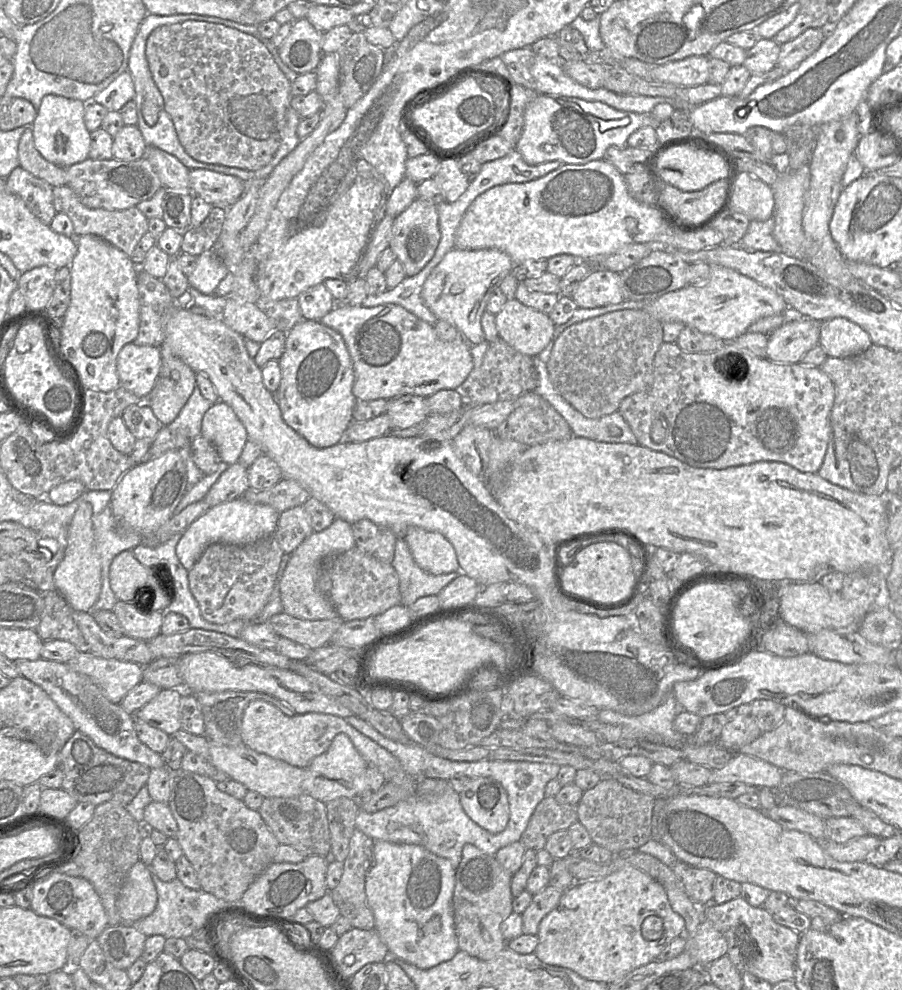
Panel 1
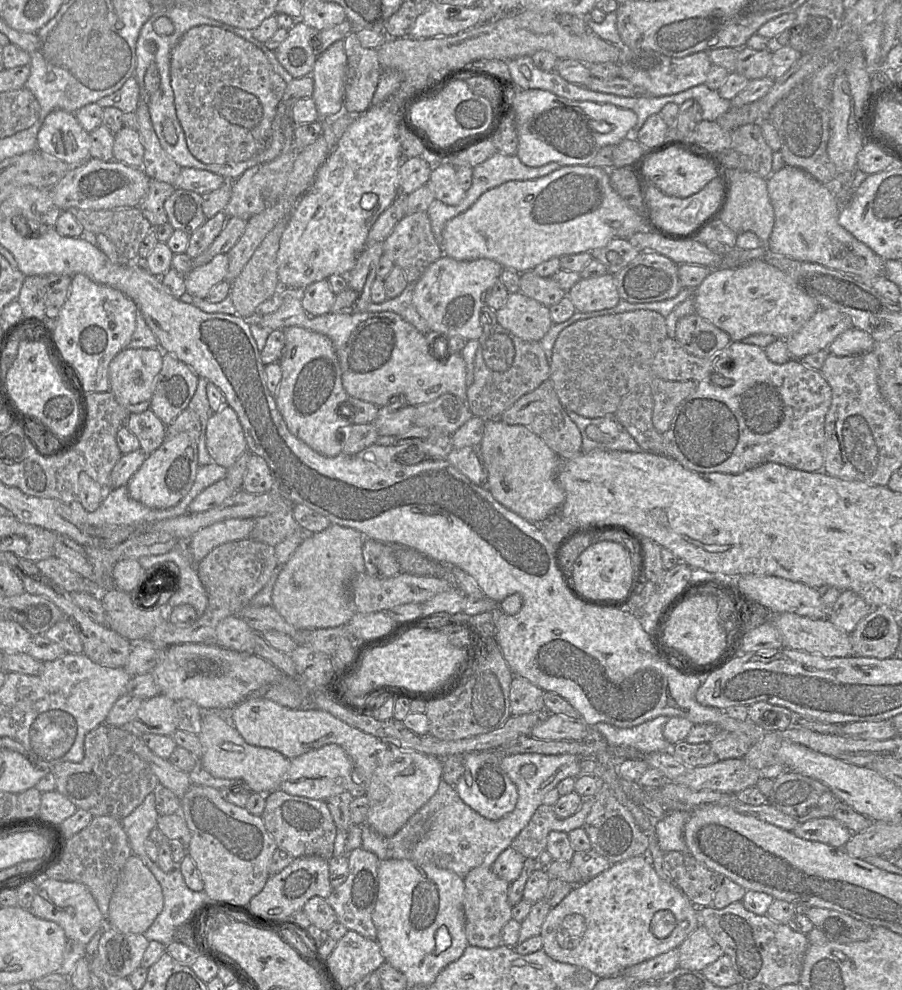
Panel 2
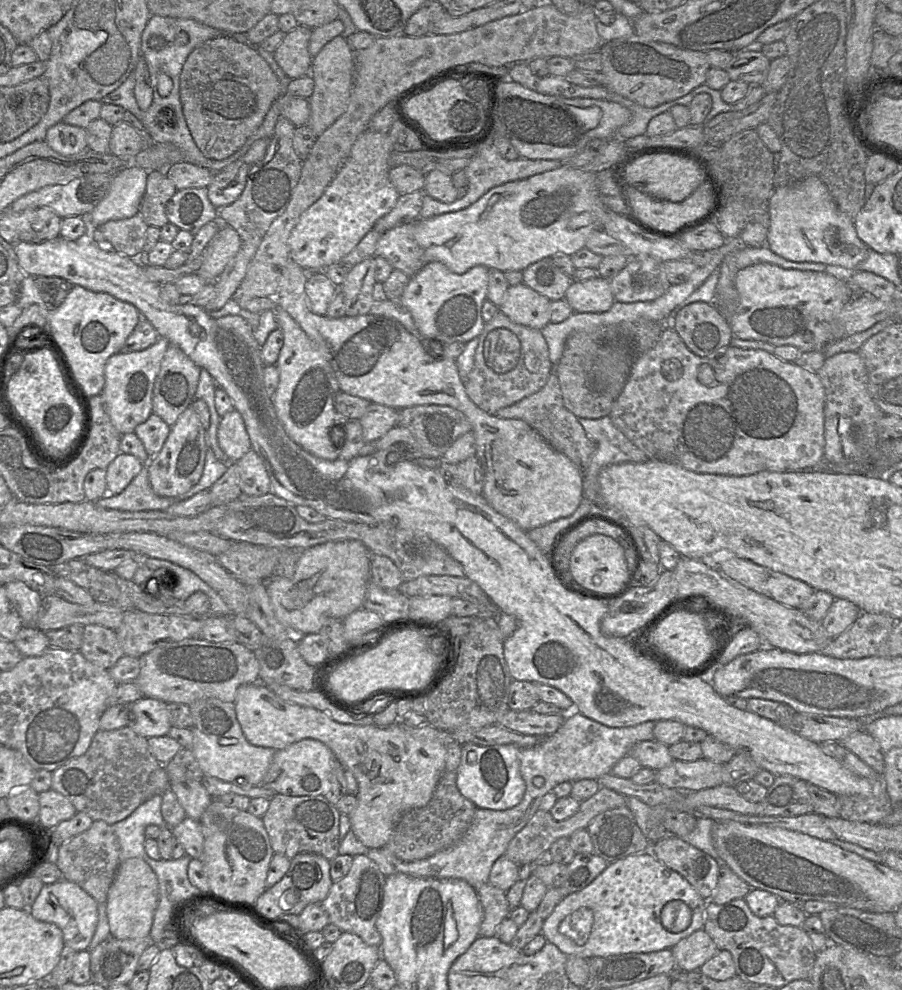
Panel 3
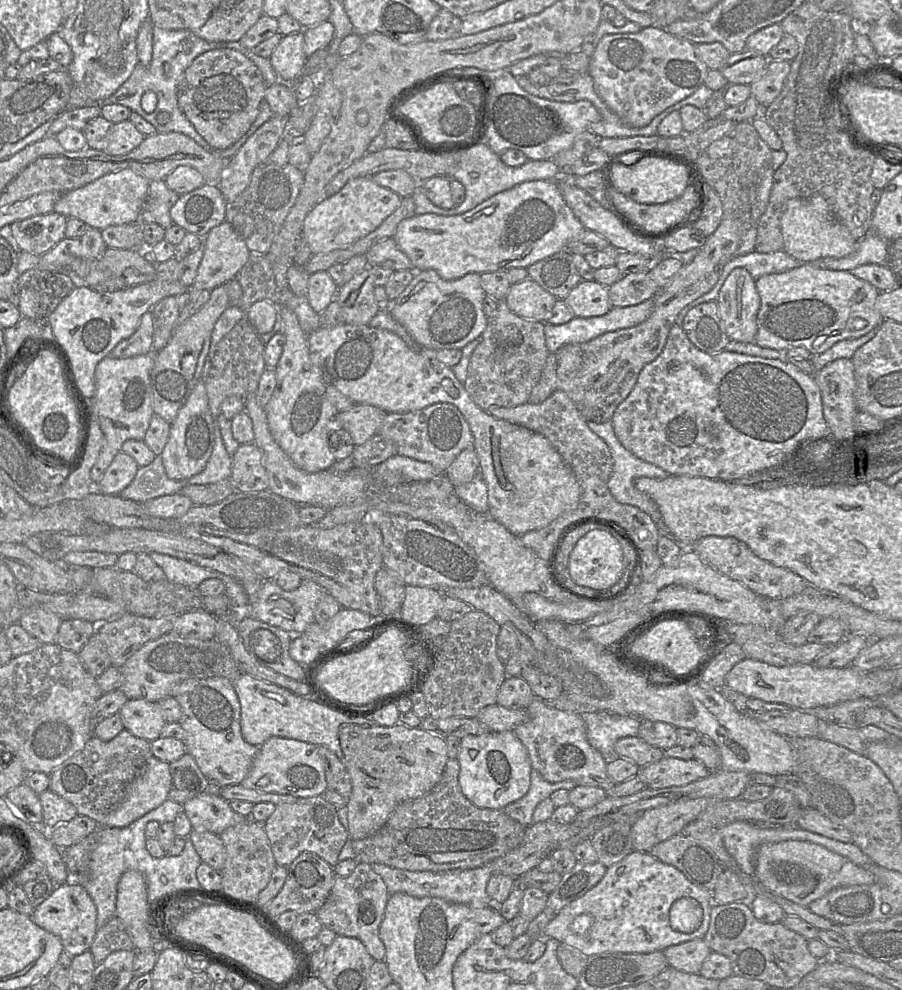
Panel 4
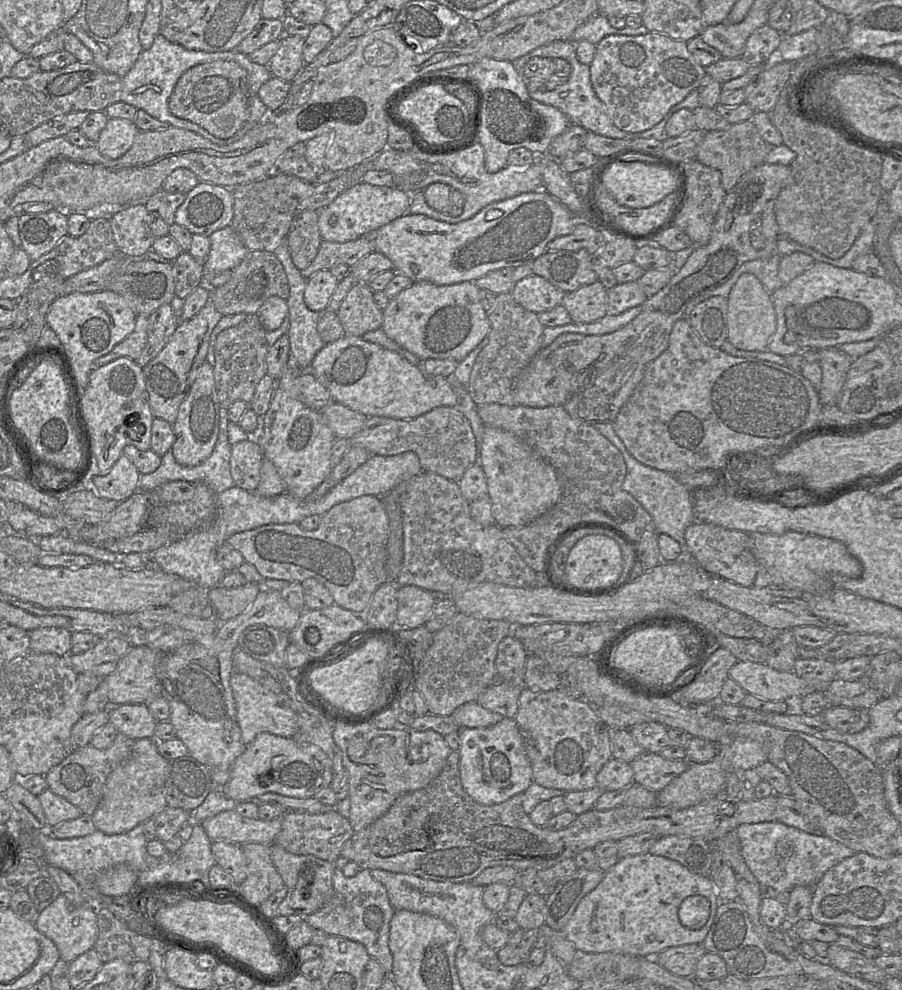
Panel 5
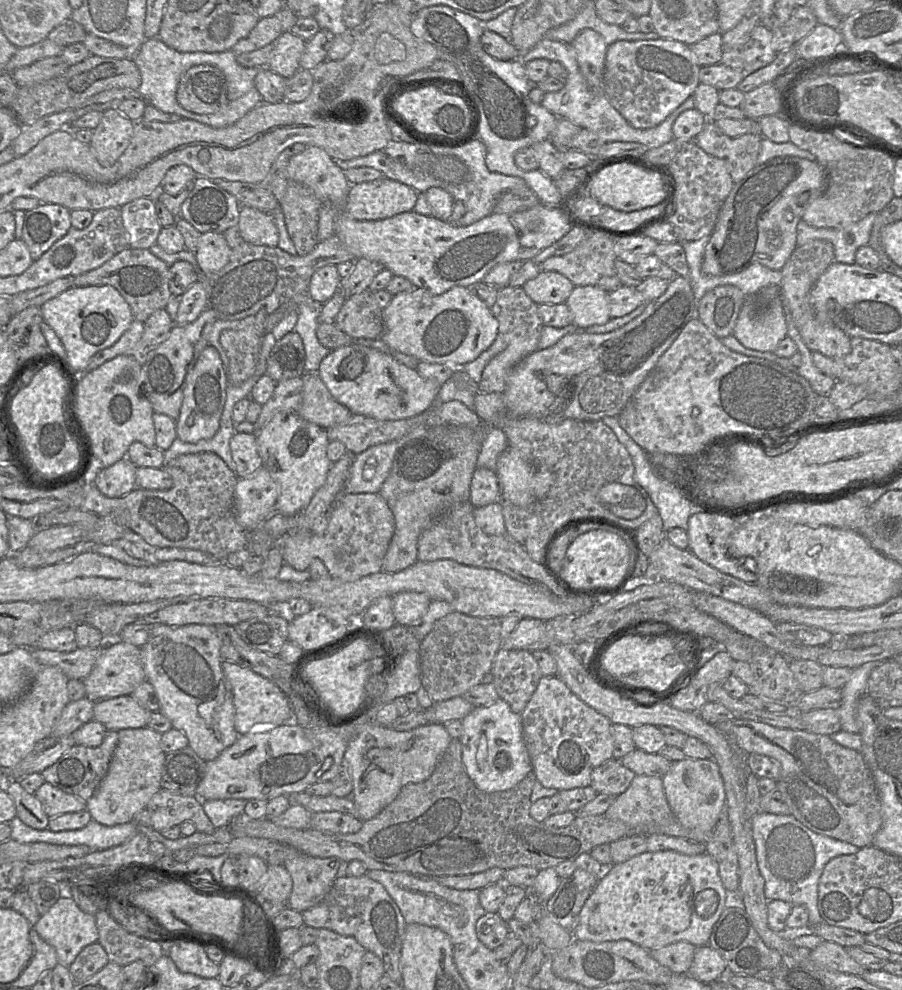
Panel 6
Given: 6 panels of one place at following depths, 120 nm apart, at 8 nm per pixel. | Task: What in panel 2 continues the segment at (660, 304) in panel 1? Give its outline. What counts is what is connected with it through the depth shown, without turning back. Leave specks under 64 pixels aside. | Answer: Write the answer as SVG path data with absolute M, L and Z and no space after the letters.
M762 258L739 267L710 269L708 276L694 289L693 299L695 313L725 331L734 342L753 334L772 334L785 339L820 309L790 276Z

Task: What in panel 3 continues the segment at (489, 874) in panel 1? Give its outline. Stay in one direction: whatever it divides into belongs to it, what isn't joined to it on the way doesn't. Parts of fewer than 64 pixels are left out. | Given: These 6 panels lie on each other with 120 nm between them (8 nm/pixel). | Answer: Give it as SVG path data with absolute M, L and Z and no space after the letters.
M489 882L475 890L483 910L479 936L494 937L496 927L510 914L506 892Z

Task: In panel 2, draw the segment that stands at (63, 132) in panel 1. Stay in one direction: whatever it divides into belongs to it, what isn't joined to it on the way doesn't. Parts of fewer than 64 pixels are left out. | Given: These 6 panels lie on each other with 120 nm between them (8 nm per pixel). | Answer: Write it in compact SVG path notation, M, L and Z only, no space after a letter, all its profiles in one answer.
M54 109L38 132L37 149L77 166L90 157L90 136L74 113Z

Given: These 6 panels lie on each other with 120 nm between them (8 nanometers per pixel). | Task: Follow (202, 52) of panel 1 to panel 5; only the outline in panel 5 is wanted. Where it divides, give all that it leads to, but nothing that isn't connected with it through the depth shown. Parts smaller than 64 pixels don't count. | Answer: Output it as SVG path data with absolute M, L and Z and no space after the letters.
M217 60L191 67L178 79L168 101L170 112L195 123L211 135L226 139L247 120L249 84L247 72L233 61Z

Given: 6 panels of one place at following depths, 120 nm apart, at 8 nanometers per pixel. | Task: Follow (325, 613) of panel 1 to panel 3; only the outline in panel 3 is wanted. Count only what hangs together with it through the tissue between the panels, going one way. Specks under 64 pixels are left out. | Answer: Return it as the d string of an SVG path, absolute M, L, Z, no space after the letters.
M358 540L332 541L301 551L291 578L273 577L267 594L277 619L294 635L319 633L327 618L344 619L363 608L371 552Z

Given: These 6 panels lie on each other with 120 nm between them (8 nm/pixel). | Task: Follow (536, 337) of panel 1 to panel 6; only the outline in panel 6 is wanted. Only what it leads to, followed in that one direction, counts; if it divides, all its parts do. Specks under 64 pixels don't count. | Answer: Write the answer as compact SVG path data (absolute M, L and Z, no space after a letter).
M544 270L522 286L525 293L538 305L565 303L574 287L564 275Z

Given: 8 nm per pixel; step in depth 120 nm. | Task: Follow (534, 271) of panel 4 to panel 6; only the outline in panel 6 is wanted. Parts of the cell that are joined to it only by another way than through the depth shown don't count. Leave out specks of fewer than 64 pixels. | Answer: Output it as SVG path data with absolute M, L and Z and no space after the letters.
M594 232L573 251L561 256L547 258L540 264L540 271L558 272L567 277L575 286L592 285L598 286L606 292L611 292L622 285L615 269L617 259L614 251L615 239L617 238Z

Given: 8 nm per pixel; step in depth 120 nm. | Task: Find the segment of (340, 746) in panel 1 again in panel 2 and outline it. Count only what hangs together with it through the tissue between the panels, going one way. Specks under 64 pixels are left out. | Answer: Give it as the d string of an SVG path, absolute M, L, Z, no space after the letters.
M328 744L290 760L288 771L279 790L293 796L326 802L328 798L346 791L348 776L353 770L354 765L343 748L337 744Z

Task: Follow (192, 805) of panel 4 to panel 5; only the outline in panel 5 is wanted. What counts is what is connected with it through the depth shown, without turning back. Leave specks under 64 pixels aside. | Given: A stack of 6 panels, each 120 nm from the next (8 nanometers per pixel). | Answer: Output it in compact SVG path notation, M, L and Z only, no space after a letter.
M234 809L220 812L200 824L211 841L271 845L281 830L283 816L265 821L243 817Z

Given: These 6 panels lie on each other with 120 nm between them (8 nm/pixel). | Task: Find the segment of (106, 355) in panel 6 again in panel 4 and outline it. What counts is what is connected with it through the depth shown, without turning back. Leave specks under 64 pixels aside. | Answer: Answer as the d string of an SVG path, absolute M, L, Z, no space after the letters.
M152 312L141 317L137 330L127 339L119 342L108 356L127 358L147 354L152 351L154 324Z

